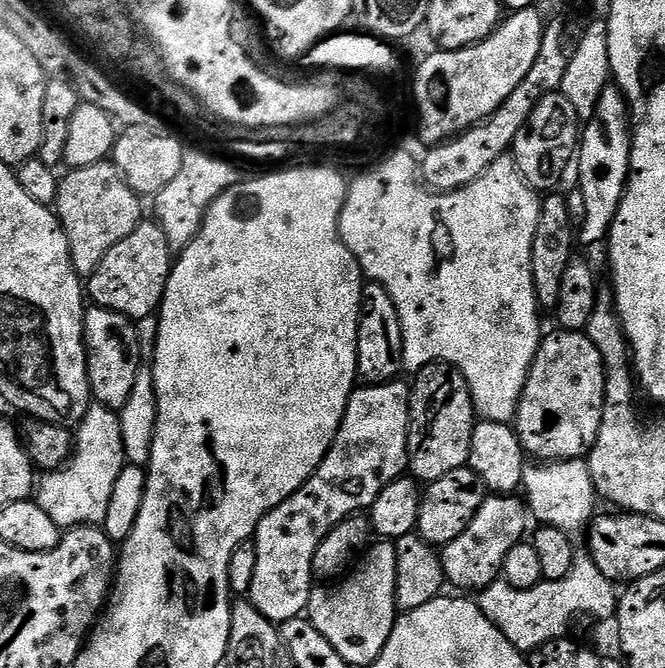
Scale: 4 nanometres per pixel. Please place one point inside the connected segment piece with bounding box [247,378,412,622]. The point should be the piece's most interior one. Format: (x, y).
(371, 448)

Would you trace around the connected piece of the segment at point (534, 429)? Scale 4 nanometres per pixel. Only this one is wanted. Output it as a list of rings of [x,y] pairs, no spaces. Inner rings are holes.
[[[563,330],[556,332],[550,333],[549,331],[547,335],[543,337],[536,357],[532,360],[532,369],[530,369],[528,372],[528,381],[524,387],[524,393],[520,399],[520,405],[516,407],[516,418],[514,421],[516,436],[518,439],[520,439],[520,444],[523,446],[525,453],[527,453],[529,457],[537,456],[535,459],[540,462],[578,460],[587,457],[588,453],[592,451],[594,442],[598,438],[598,430],[602,426],[602,418],[604,417],[604,405],[606,403],[606,397],[604,394],[604,391],[606,390],[606,378],[604,377],[604,359],[602,358],[602,354],[598,354],[598,346],[594,346],[594,342],[590,342],[590,338],[584,332],[566,332]]]

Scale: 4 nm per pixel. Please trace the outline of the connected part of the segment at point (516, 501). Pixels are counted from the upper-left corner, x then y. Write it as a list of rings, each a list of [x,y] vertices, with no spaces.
[[[488,494],[478,514],[454,538],[454,542],[443,545],[440,561],[444,567],[444,579],[464,594],[476,594],[490,587],[496,580],[501,579],[506,554],[514,550],[525,539],[524,531],[530,525],[530,513],[525,501],[516,494]]]

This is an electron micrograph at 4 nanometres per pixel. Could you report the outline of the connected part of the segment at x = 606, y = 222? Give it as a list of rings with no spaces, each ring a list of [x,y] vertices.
[[[609,86],[601,95],[601,100],[593,112],[593,116],[586,120],[582,128],[582,139],[578,149],[578,168],[580,164],[580,184],[578,190],[582,198],[586,198],[586,222],[579,225],[578,240],[583,244],[596,244],[605,239],[612,223],[616,221],[618,206],[628,188],[628,173],[630,171],[629,156],[632,153],[632,133],[630,131],[630,113],[628,102],[623,92],[616,86]]]

